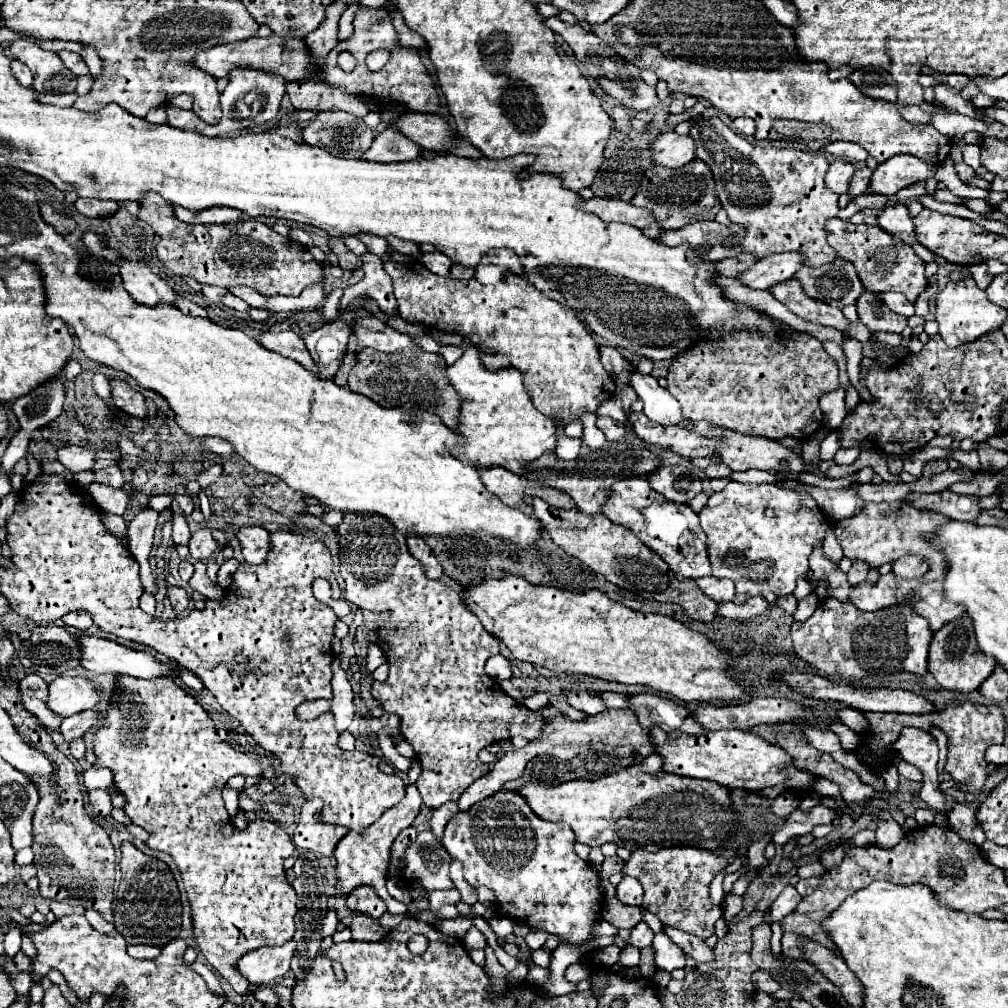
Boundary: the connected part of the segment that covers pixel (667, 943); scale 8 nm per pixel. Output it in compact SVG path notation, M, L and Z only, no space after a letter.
M658 932L658 934L654 936L652 948L654 948L656 968L660 968L660 970L664 970L664 972L672 972L672 970L676 970L676 968L684 968L686 954L684 954L670 938L666 938L664 932Z

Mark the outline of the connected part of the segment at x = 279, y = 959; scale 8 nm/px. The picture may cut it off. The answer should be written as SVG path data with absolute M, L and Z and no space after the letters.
M290 940L284 946L268 946L248 952L238 960L236 970L248 978L250 984L268 986L272 980L290 972L290 958L294 956L294 950L296 942Z

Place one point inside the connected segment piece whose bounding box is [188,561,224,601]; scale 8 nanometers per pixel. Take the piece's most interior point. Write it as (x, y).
(200, 582)

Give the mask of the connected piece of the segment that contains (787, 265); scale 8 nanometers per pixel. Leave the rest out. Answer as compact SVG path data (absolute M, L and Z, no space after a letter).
M784 252L784 254L772 254L764 260L760 260L752 270L746 270L740 274L740 280L750 288L768 290L770 286L778 282L786 282L794 278L794 274L804 266L804 254L800 252Z

